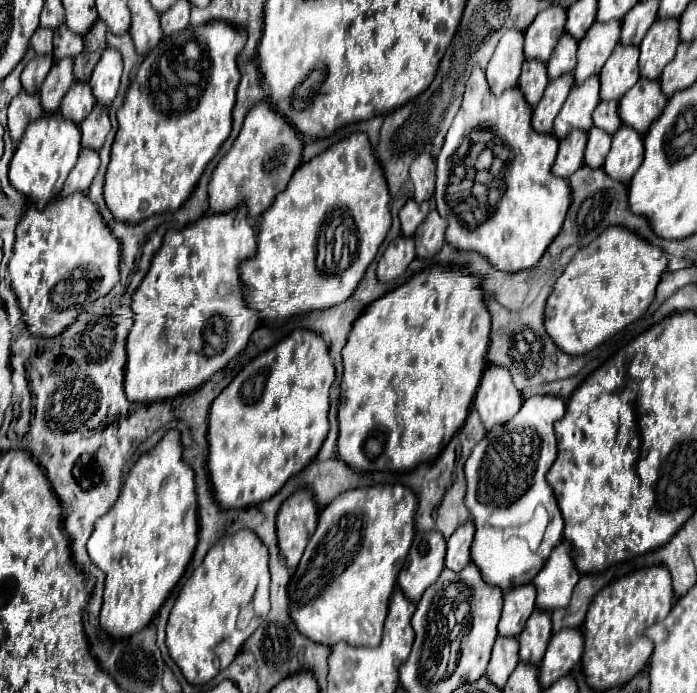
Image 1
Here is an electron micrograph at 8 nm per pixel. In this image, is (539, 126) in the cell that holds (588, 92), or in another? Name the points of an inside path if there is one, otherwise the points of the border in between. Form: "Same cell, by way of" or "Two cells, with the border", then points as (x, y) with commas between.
Two cells, with the border (553, 133), (556, 116), (560, 113), (570, 90), (575, 85)

